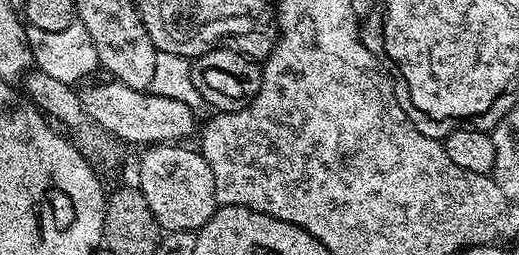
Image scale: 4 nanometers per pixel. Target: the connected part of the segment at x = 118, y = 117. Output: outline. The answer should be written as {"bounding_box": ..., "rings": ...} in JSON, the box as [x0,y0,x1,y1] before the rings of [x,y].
{"bounding_box":[81,79,195,145],"rings":[[[113,79],[81,92],[83,108],[94,122],[115,140],[143,145],[178,143],[194,131],[195,110],[182,101],[162,97],[153,91],[140,91]]]}

